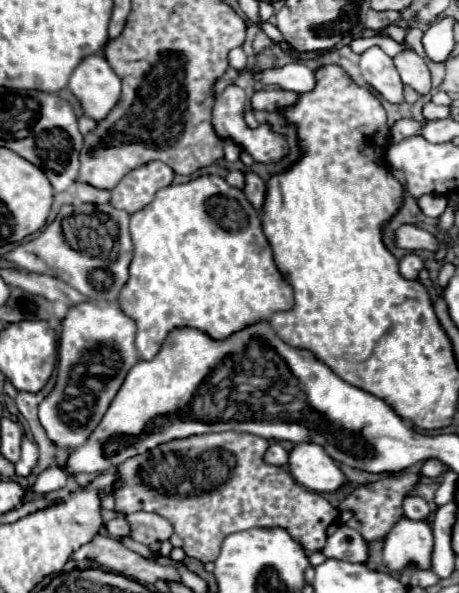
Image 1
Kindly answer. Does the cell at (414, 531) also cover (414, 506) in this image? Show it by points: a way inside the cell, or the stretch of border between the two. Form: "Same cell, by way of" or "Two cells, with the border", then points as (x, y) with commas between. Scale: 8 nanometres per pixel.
Two cells, with the border (404, 517), (409, 518), (409, 520), (416, 520), (417, 522), (430, 521)

